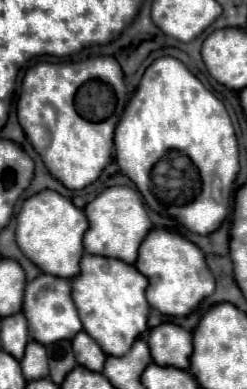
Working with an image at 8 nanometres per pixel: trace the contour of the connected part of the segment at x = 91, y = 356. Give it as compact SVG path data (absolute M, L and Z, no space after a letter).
M79 331L79 335L75 335L73 351L75 351L75 359L79 365L83 365L91 371L103 369L107 355L101 351L101 347L85 331Z

